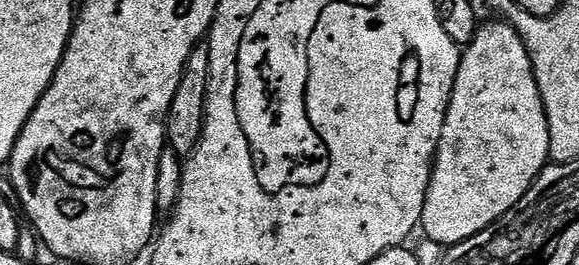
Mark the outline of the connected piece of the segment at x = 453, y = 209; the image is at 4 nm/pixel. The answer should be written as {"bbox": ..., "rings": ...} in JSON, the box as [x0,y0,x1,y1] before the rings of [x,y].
{"bbox":[420,20,551,248],"rings":[[[493,20],[478,29],[477,35],[464,47],[459,72],[455,76],[455,88],[447,108],[447,120],[443,124],[443,136],[439,140],[437,158],[433,162],[433,175],[431,184],[427,188],[427,200],[423,204],[423,216],[421,217],[420,229],[424,237],[431,241],[437,241],[444,248],[459,244],[479,232],[483,232],[491,224],[498,222],[508,210],[513,210],[519,200],[523,200],[525,193],[531,188],[531,184],[541,175],[541,171],[550,165],[549,149],[551,148],[551,132],[547,124],[547,112],[543,108],[541,93],[535,80],[535,72],[531,64],[531,56],[519,32],[507,20]]]}

